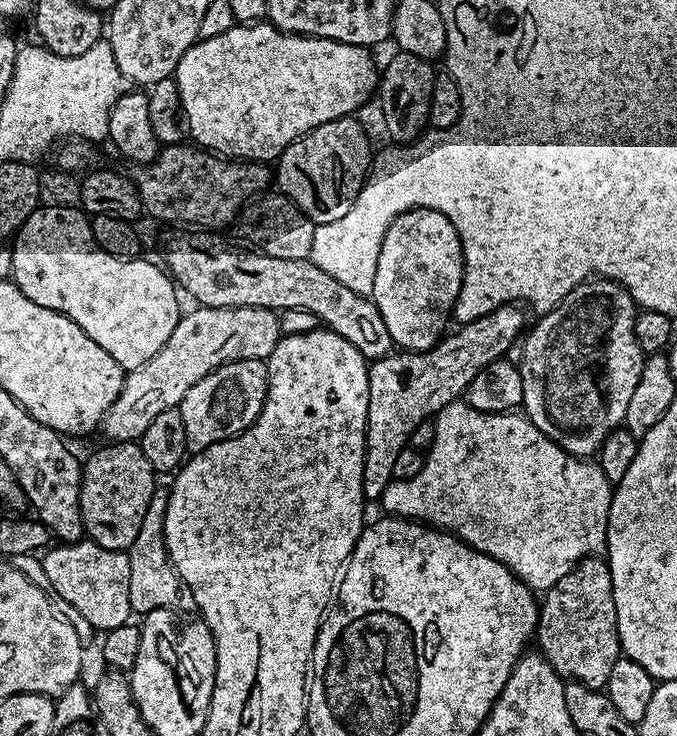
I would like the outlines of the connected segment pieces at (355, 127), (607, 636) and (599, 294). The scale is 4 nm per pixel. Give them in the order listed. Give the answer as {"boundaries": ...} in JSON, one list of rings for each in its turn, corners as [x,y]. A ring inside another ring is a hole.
{"boundaries":[[[[350,115],[326,122],[295,140],[278,157],[274,180],[280,183],[279,191],[289,196],[316,225],[342,218],[342,214],[354,206],[354,198],[358,198],[368,177],[374,148],[368,145],[368,136],[356,119]]],[[[593,554],[578,561],[554,586],[543,593],[535,643],[552,669],[565,681],[591,688],[607,689],[610,666],[621,659],[618,614],[614,606],[614,586],[603,555]]],[[[589,278],[570,290],[557,308],[543,313],[537,319],[540,321],[533,328],[531,325],[523,337],[524,349],[518,359],[522,374],[523,415],[572,456],[595,457],[609,433],[623,425],[626,405],[634,394],[634,386],[638,386],[646,359],[634,334],[637,311],[634,298],[617,280]]]]}

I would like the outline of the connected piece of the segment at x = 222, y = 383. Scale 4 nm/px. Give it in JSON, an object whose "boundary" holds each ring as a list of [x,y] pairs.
{"boundary":[[[262,360],[226,362],[206,374],[206,378],[194,382],[179,406],[182,426],[186,426],[188,452],[198,453],[214,442],[222,442],[246,430],[258,418],[267,393],[268,365]]]}

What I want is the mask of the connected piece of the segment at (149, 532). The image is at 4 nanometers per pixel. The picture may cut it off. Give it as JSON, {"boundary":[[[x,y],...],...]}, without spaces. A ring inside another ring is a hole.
{"boundary":[[[157,490],[150,498],[150,506],[146,506],[146,518],[142,518],[138,538],[134,538],[134,542],[126,549],[130,558],[130,606],[136,614],[151,614],[159,608],[175,609],[180,600],[180,592],[182,596],[180,575],[170,562],[164,541],[167,505],[167,491]]]}

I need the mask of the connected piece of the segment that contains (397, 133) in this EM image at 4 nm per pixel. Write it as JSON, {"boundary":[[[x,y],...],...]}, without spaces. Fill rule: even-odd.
{"boundary":[[[397,51],[395,55],[396,57],[394,57],[393,60],[390,61],[389,64],[385,66],[385,68],[383,65],[382,75],[379,77],[378,80],[378,100],[380,96],[381,100],[380,108],[382,111],[384,111],[384,128],[386,131],[388,131],[389,138],[392,139],[389,141],[395,142],[397,145],[400,146],[407,146],[419,140],[425,129],[429,127],[428,115],[430,114],[430,94],[434,90],[434,82],[436,81],[437,69],[433,67],[433,65],[429,63],[429,61],[423,60],[422,58],[418,58],[417,56],[415,56],[414,54],[410,54],[409,52]]]}

